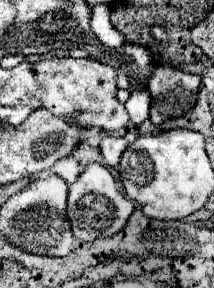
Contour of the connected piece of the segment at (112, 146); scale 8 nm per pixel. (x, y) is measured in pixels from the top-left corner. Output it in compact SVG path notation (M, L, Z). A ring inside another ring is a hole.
M104 137L100 141L100 151L102 151L102 157L104 161L110 165L110 167L116 167L118 161L120 161L120 155L122 151L128 147L128 141L124 137Z

